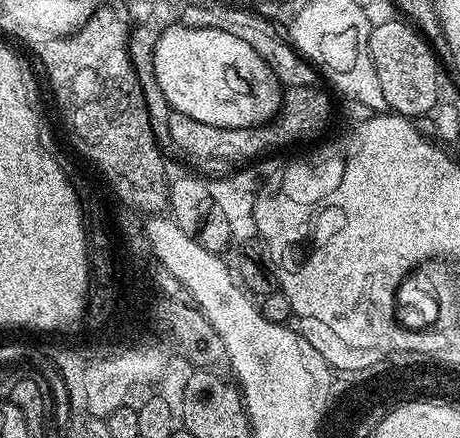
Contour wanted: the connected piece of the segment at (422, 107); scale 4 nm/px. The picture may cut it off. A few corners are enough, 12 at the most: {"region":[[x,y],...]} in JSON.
{"region":[[410,22],[375,23],[369,57],[394,114],[432,114],[441,63]]}

